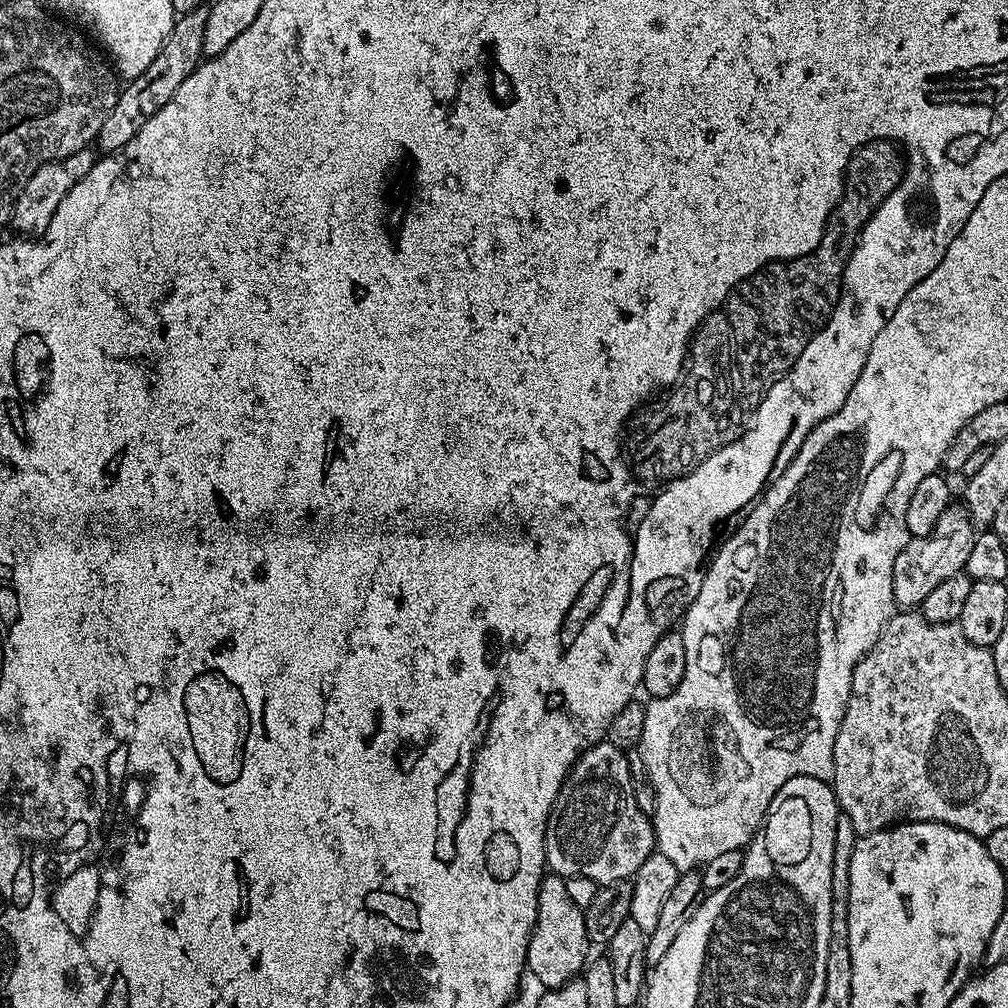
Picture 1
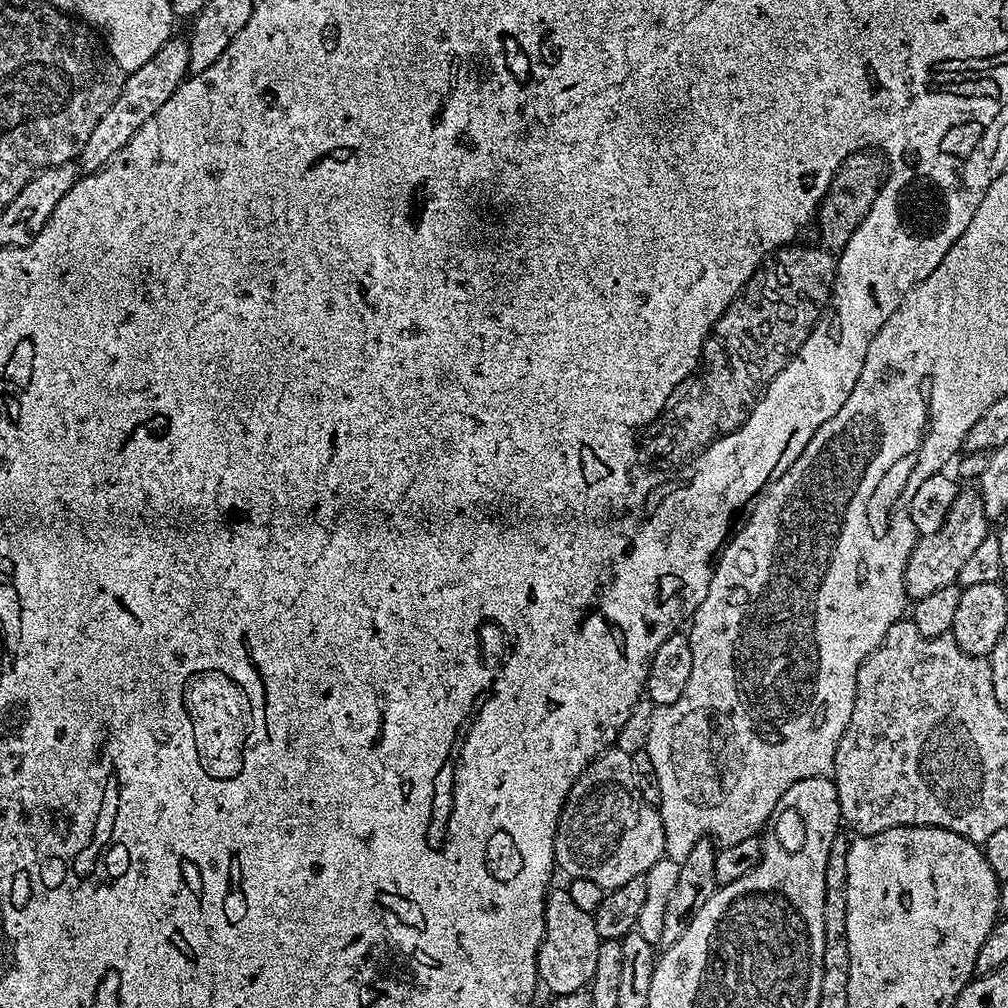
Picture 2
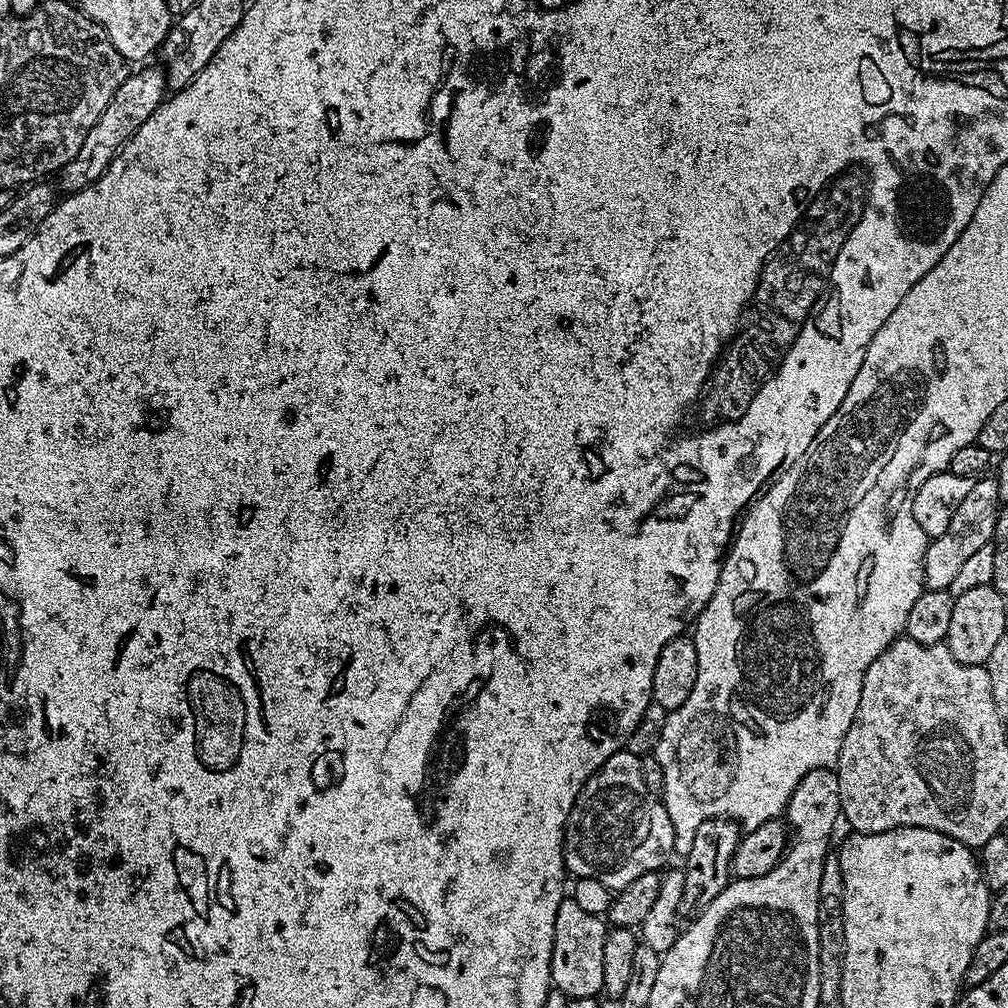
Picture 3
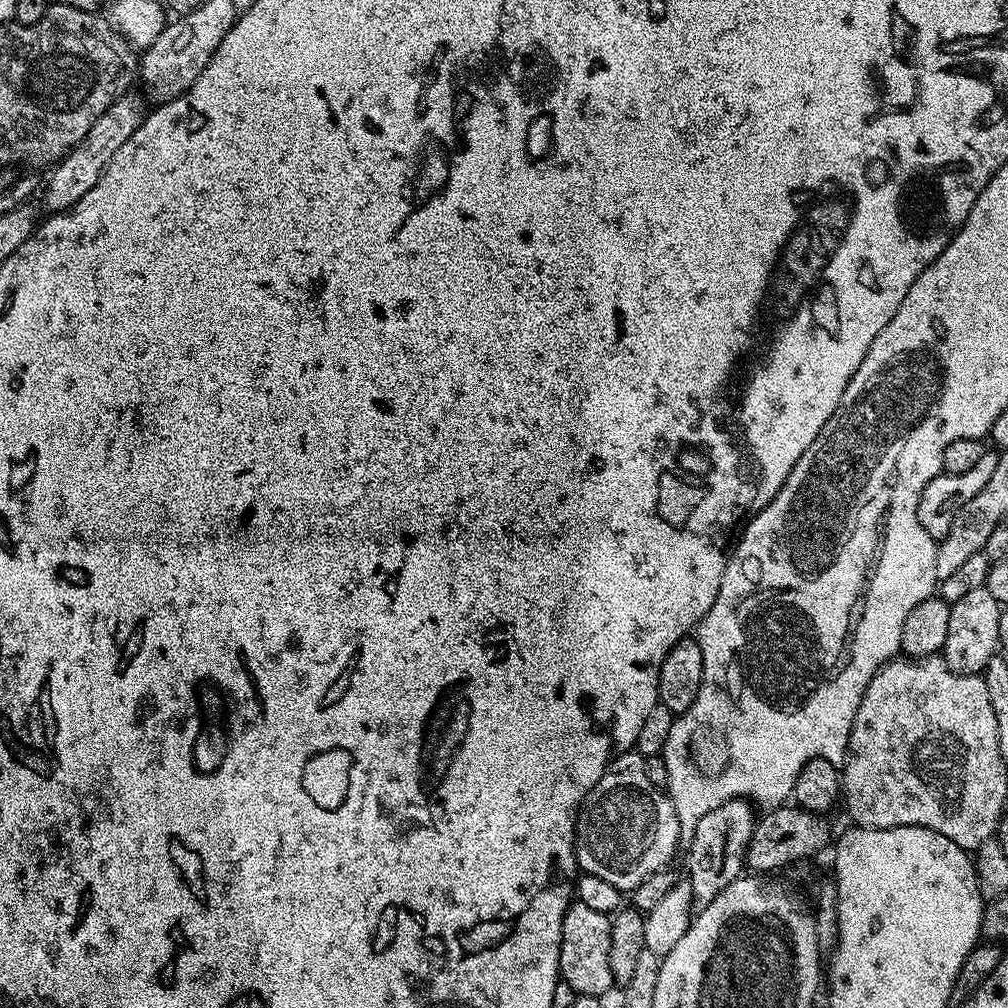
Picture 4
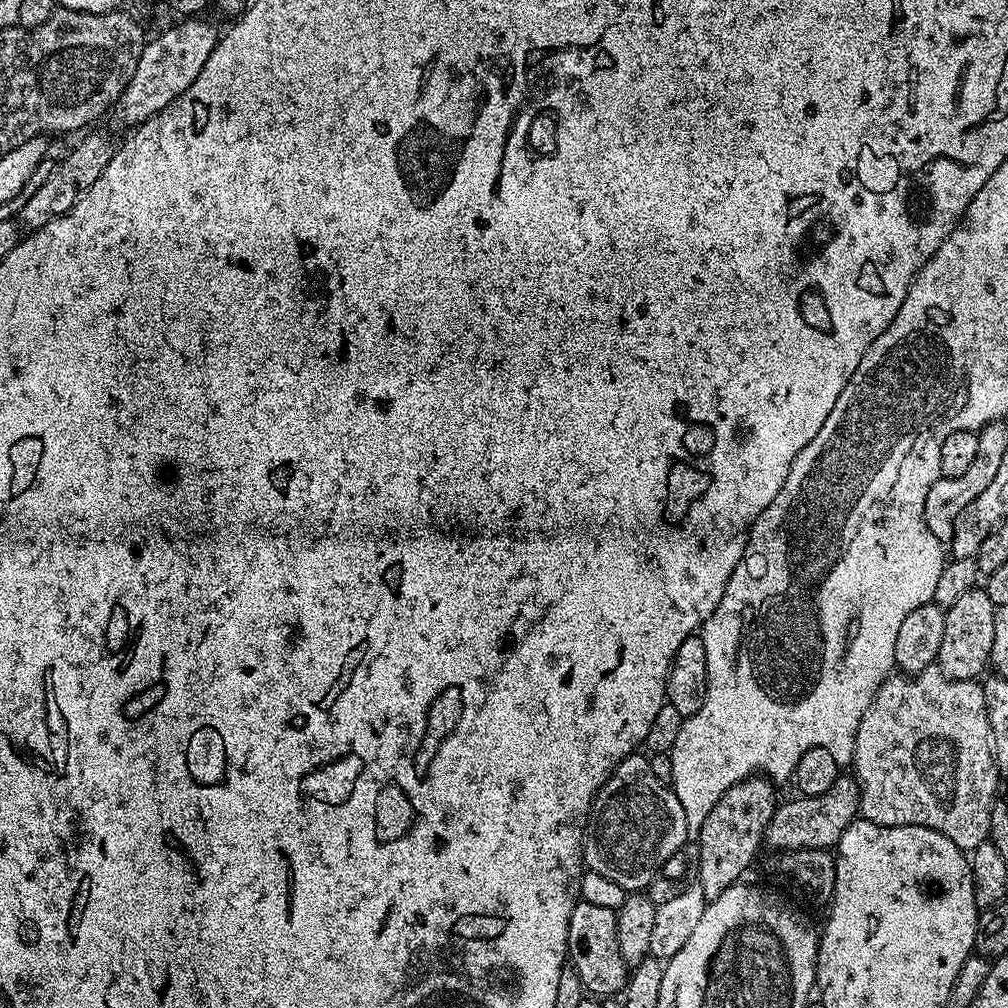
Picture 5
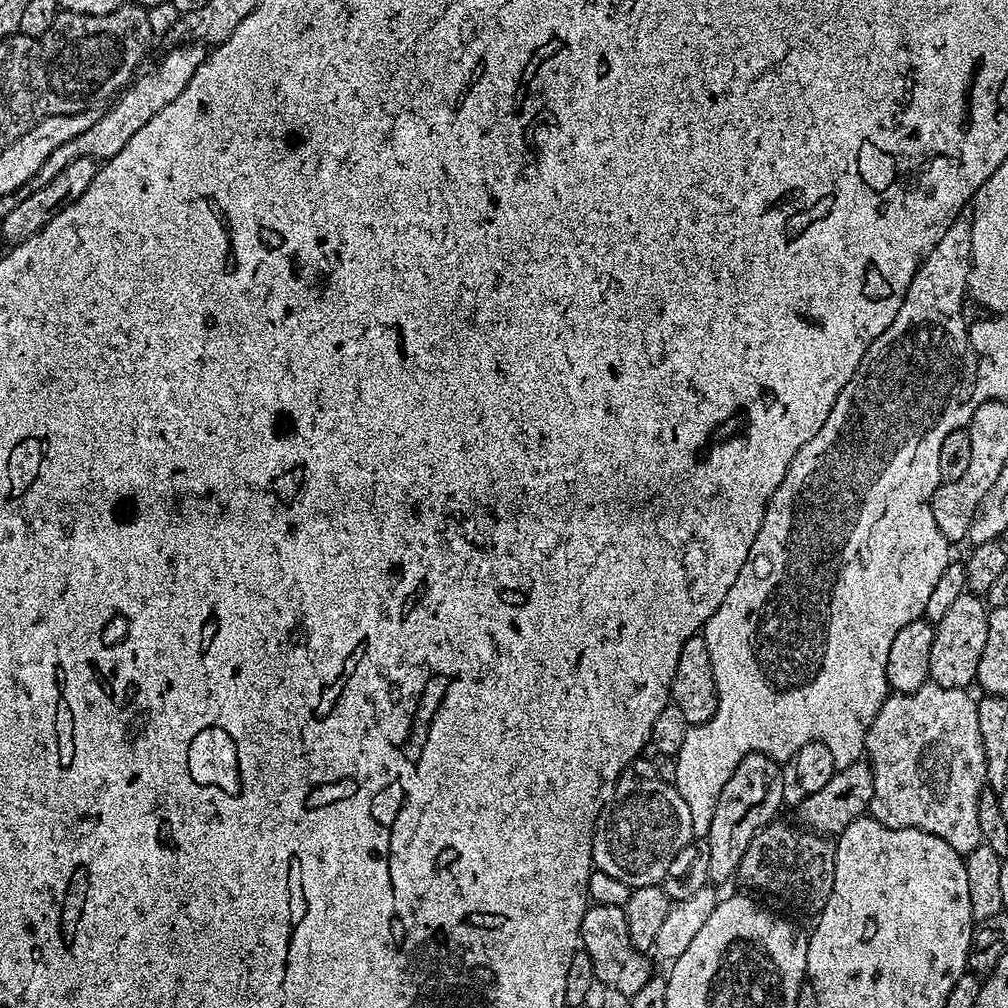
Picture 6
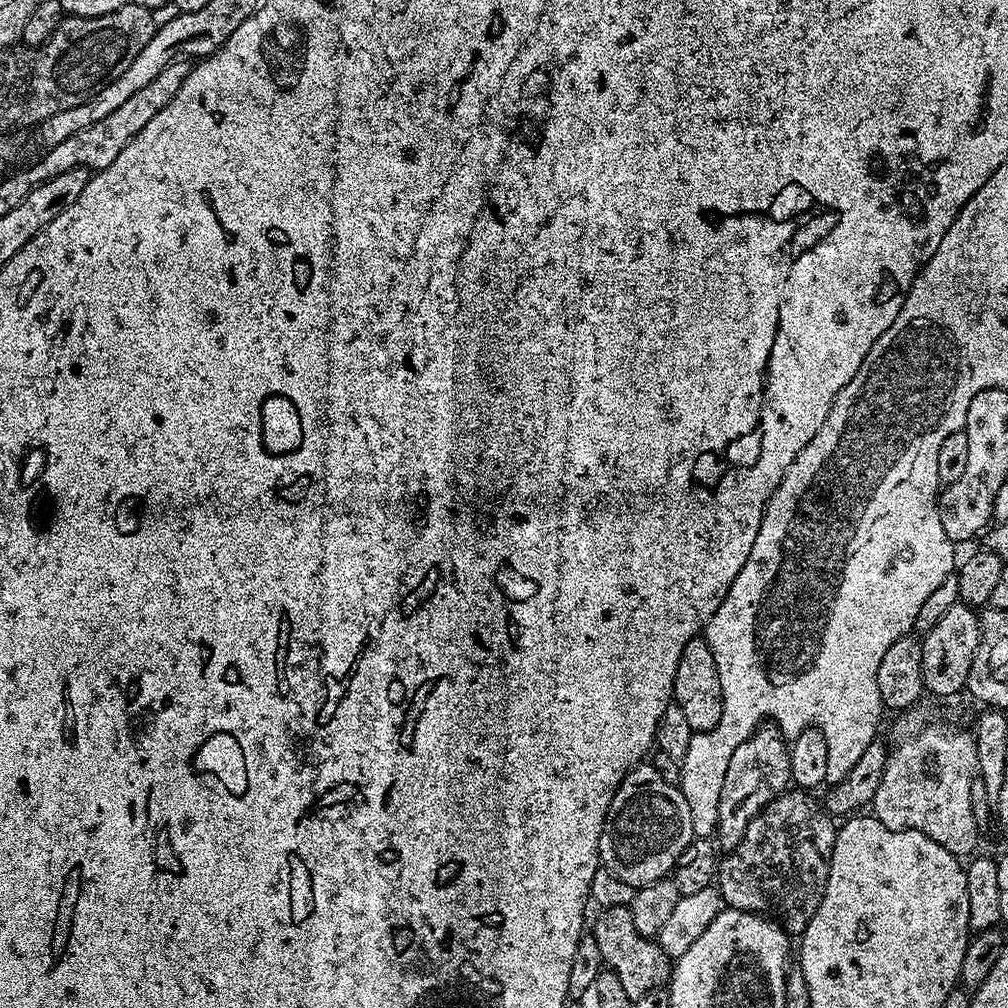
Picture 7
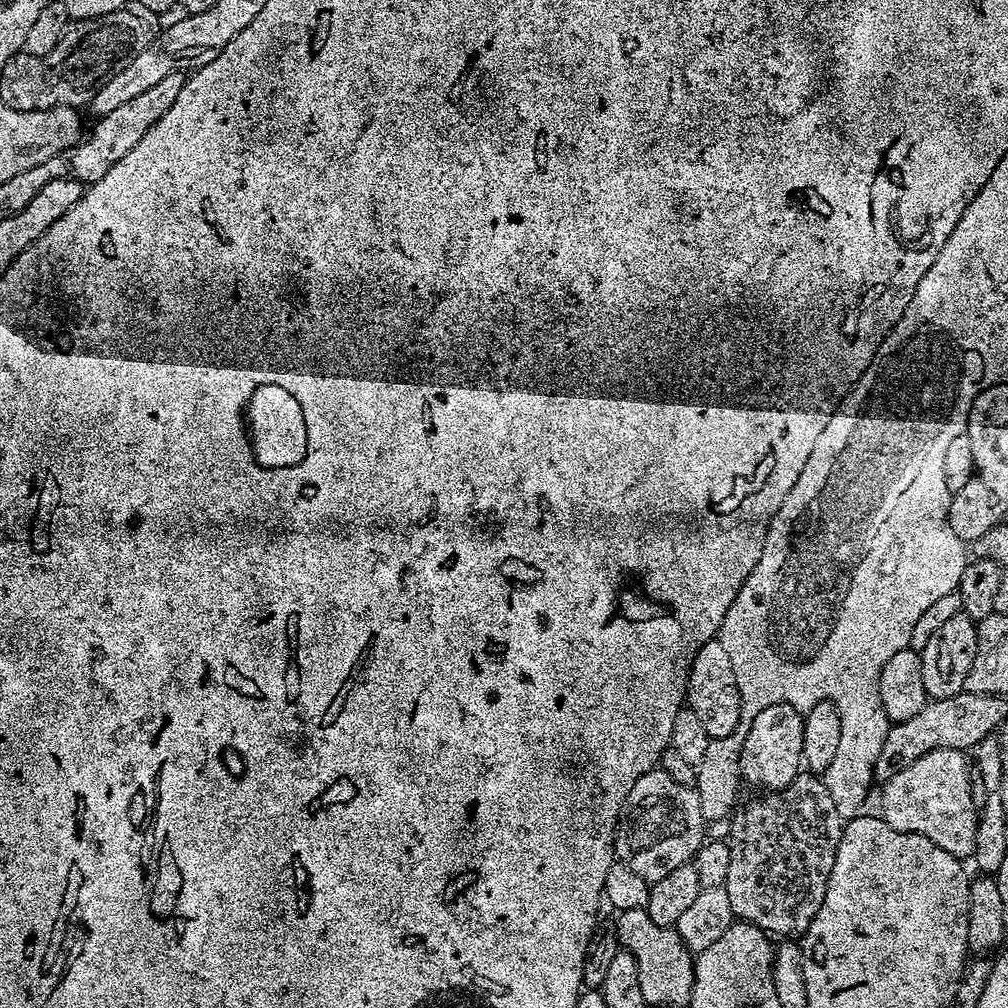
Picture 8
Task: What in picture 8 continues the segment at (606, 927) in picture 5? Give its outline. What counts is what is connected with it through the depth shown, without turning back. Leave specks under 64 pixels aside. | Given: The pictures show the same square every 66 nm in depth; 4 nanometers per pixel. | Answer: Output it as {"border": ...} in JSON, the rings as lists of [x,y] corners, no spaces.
{"border":[[[643,907],[631,908],[619,913],[616,920],[616,940],[619,947],[631,957],[636,965],[636,986],[640,989],[645,1005],[685,1005],[692,991],[693,953],[680,940],[675,927],[658,926]]]}

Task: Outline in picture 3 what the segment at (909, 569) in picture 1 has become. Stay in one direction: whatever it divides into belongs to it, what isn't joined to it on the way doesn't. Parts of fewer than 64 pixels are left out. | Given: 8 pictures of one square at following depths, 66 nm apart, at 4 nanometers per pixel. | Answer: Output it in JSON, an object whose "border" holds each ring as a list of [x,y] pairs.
{"border":[[[980,478],[975,481],[970,490],[970,494],[966,494],[966,498],[962,498],[962,506],[958,506],[958,510],[954,510],[954,518],[950,518],[950,526],[946,530],[946,534],[935,537],[929,543],[926,554],[924,555],[924,586],[929,588],[951,589],[954,577],[958,574],[958,570],[964,563],[974,555],[977,550],[982,550],[982,546],[992,544],[996,535],[996,518],[1000,515],[1002,499],[999,494],[999,486],[995,479],[984,480],[988,478]]]}

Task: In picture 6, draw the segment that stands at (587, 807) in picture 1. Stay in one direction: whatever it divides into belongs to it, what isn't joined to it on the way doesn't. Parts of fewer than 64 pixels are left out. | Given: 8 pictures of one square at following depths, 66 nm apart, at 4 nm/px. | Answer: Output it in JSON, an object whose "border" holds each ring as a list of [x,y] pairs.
{"border":[[[637,758],[628,763],[626,770],[622,770],[614,786],[614,794],[600,812],[592,835],[592,863],[595,871],[618,878],[618,882],[626,882],[626,886],[633,890],[651,884],[659,885],[664,881],[670,870],[670,862],[674,862],[678,850],[694,839],[690,809],[686,807],[686,802],[682,802],[680,791],[675,784],[662,782],[662,778],[658,778],[658,770],[654,770],[652,760],[644,759]]]}

